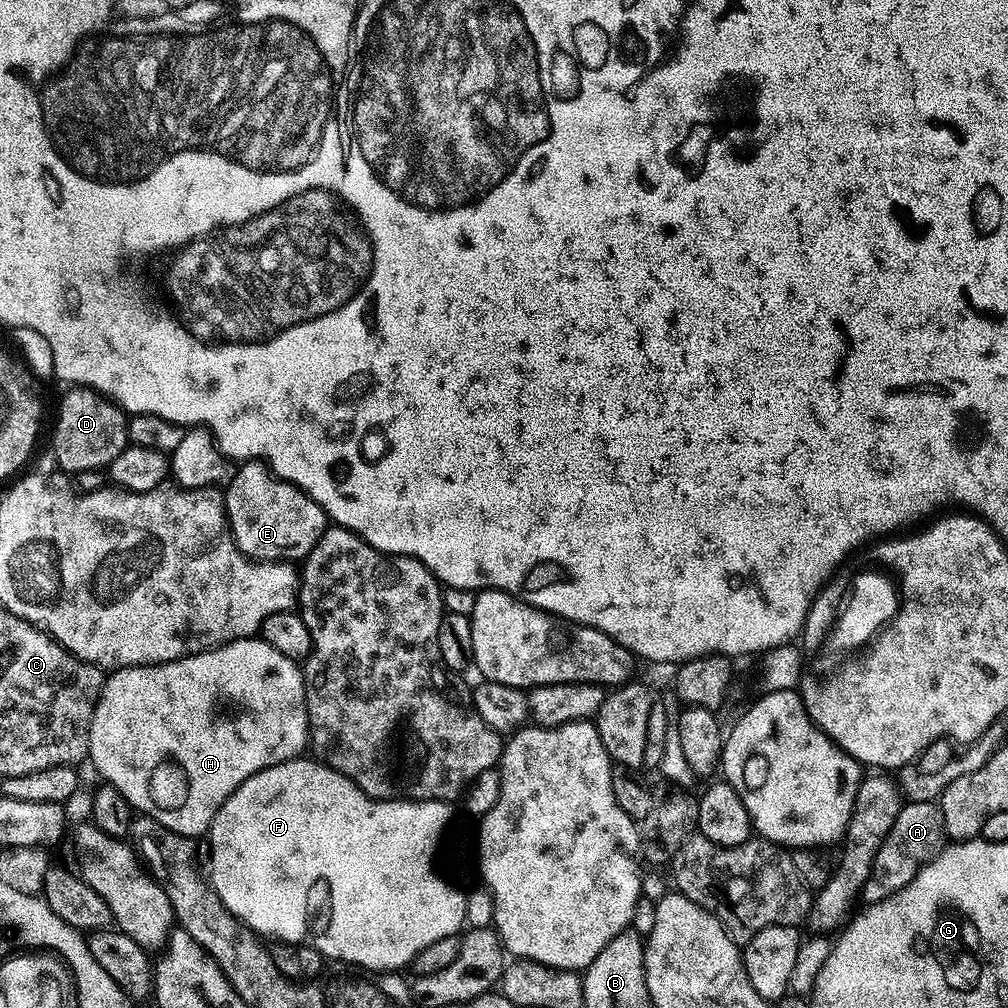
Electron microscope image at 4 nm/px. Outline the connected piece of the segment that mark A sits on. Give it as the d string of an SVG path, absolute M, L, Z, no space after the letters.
M908 800L901 808L898 818L894 818L894 826L879 841L874 858L873 868L866 878L862 891L865 905L877 904L890 894L902 890L916 876L921 875L925 864L945 847L946 835L943 828L943 816L939 803L930 800Z

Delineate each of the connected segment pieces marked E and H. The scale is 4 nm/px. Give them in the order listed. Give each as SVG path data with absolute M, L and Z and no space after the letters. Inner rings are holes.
M258 460L241 463L223 489L228 528L238 550L253 562L300 562L329 527L328 515L297 484L278 479Z
M231 640L218 648L181 658L180 668L176 668L180 688L176 688L176 700L172 700L172 720L176 720L176 724L164 724L164 712L156 712L156 724L148 724L148 712L144 712L144 704L148 704L148 700L144 700L144 692L148 692L148 688L144 688L144 676L168 676L168 667L160 664L160 672L156 672L156 664L136 668L136 684L132 684L132 668L113 671L110 678L105 679L88 731L88 760L107 783L127 798L137 813L154 818L179 836L203 837L222 802L226 802L246 778L275 764L295 760L303 748L309 747L310 725L301 665L286 658L286 654L278 654L265 640ZM116 692L124 692L120 704L112 700ZM136 696L140 696L140 712L136 712Z

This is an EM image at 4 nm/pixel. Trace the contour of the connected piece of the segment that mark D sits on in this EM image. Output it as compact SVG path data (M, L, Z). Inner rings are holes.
M72 386L60 400L56 429L52 432L52 452L68 472L79 474L95 468L104 470L122 450L129 447L128 421L123 408L91 388Z

